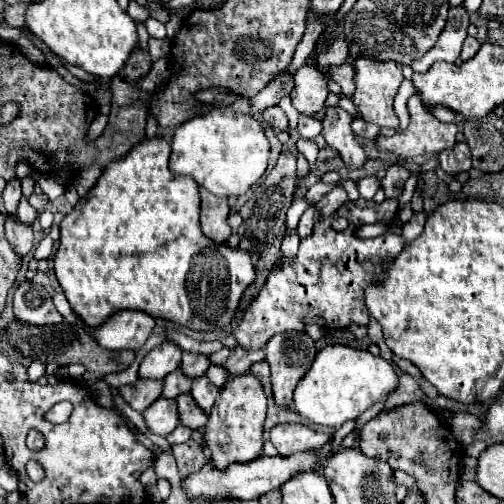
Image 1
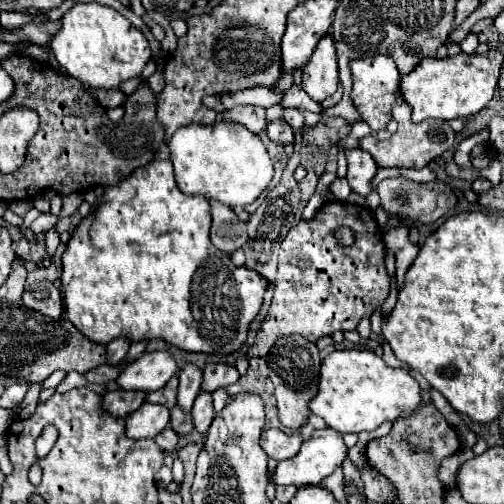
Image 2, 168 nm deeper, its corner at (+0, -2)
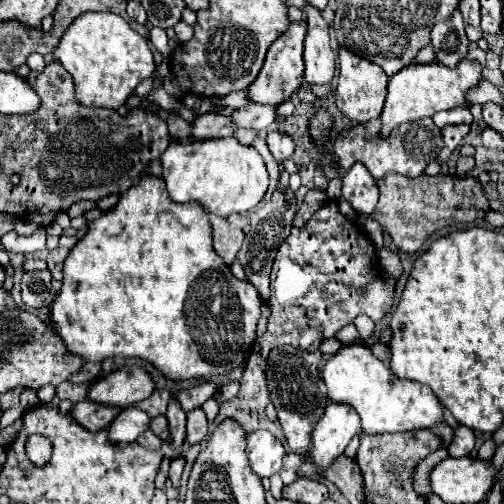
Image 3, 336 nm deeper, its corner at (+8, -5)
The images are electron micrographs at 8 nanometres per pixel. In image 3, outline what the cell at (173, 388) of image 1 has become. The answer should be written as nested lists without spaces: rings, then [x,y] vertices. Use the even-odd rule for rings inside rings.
[[[164,388],[164,390],[154,390],[152,396],[148,396],[146,400],[138,402],[136,408],[148,412],[150,416],[160,416],[160,414],[166,414],[166,406],[168,406],[168,400],[170,400],[170,392]]]

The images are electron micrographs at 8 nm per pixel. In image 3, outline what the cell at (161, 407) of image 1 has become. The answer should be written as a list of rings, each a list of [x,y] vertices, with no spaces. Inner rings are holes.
[[[136,406],[124,408],[108,428],[108,438],[114,444],[128,444],[134,442],[140,434],[150,430],[150,416]]]

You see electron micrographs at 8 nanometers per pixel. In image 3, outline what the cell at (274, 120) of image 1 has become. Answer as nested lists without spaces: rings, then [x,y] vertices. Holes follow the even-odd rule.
[[[272,130],[272,132],[268,132],[266,142],[268,142],[268,148],[270,148],[272,156],[274,156],[278,162],[282,162],[282,160],[286,160],[286,158],[292,158],[294,140],[292,140],[290,136],[286,136],[286,134],[278,132],[278,130]]]

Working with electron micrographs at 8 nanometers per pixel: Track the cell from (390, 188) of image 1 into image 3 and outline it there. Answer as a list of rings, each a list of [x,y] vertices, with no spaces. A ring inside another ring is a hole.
[[[392,172],[378,180],[378,188],[380,200],[376,204],[376,210],[372,212],[372,218],[390,234],[398,250],[406,254],[416,252],[432,232],[458,222],[476,222],[482,218],[484,210],[488,210],[488,202],[482,194],[480,182],[470,176],[452,178],[438,174],[436,178],[430,178],[422,174],[418,178],[406,178]]]

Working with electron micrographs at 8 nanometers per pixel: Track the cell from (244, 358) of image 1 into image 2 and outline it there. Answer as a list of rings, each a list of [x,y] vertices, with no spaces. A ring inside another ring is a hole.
[[[208,365],[204,369],[204,379],[202,379],[202,391],[214,393],[220,387],[228,387],[240,379],[236,367],[228,365]]]

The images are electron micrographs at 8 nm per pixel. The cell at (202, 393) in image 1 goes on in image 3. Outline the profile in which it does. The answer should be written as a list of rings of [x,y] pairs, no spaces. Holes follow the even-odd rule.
[[[196,408],[196,410],[190,410],[188,412],[188,432],[186,432],[186,440],[190,444],[198,444],[206,438],[208,434],[208,418],[206,414],[202,412],[202,408]]]

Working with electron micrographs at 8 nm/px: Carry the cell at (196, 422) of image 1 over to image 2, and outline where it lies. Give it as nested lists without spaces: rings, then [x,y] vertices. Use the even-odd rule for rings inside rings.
[[[176,405],[174,409],[170,409],[170,427],[178,433],[178,435],[188,435],[194,425],[192,425],[192,417],[184,415],[184,411],[180,411],[180,407]]]

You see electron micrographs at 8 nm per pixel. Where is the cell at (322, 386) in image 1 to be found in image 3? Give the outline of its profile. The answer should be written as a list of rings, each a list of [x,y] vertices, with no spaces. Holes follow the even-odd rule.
[[[362,344],[342,346],[330,356],[322,368],[322,380],[328,388],[328,402],[352,406],[360,416],[364,434],[410,432],[432,428],[436,422],[442,422],[440,400],[428,386],[396,378],[390,368]]]

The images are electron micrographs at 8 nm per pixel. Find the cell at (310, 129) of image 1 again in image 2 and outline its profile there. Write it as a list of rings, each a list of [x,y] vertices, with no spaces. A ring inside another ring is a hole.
[[[296,107],[284,109],[282,119],[284,119],[284,121],[286,121],[294,131],[298,131],[298,129],[302,129],[302,127],[304,127],[304,117],[302,117],[302,113],[300,113]]]

